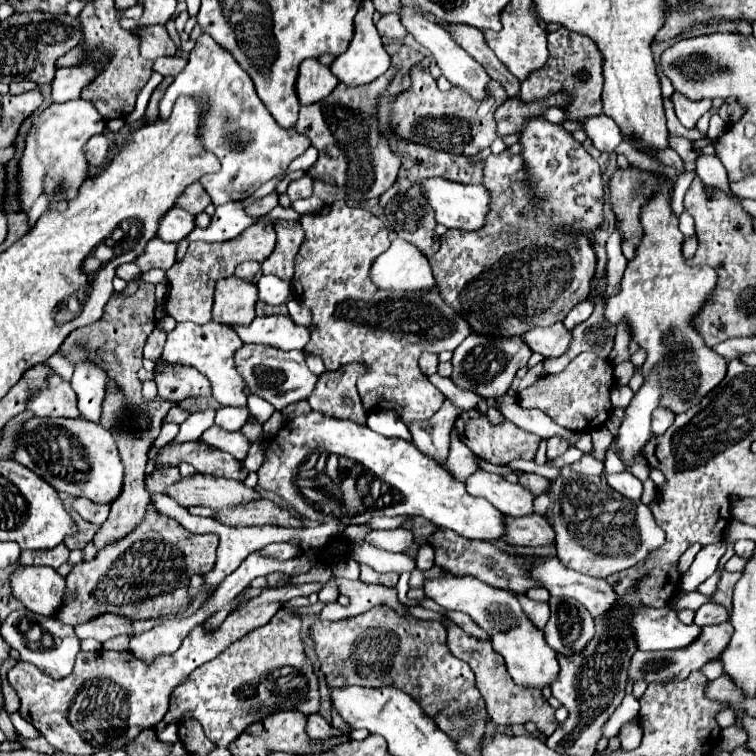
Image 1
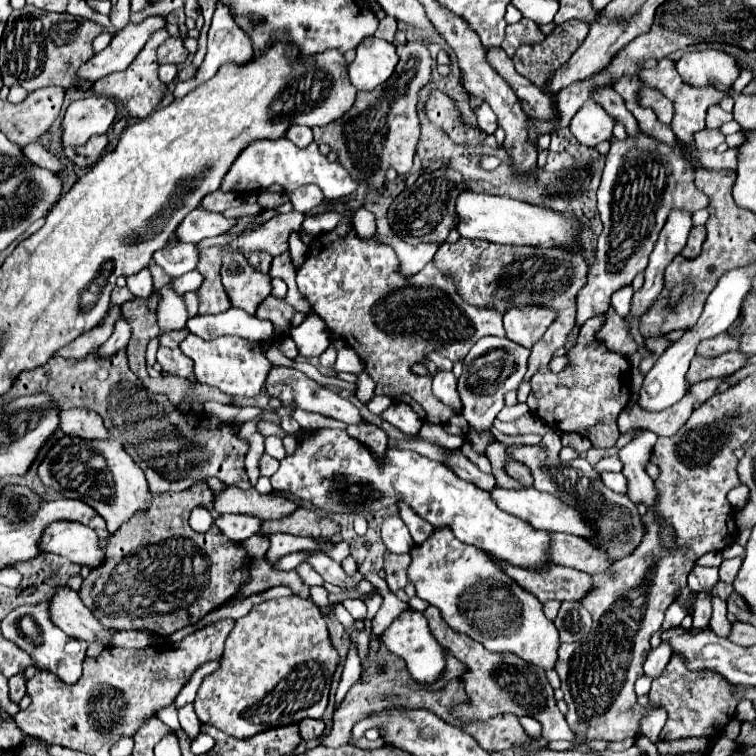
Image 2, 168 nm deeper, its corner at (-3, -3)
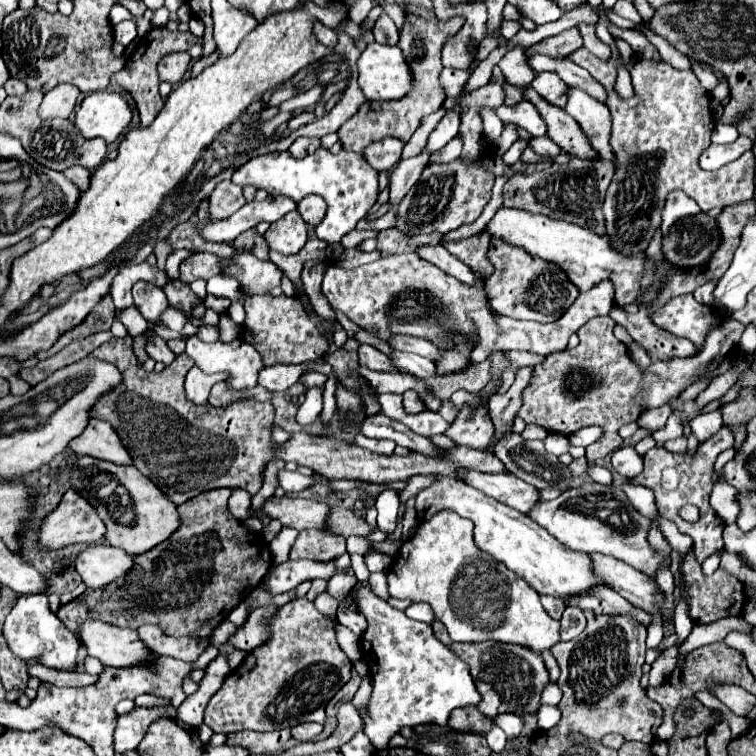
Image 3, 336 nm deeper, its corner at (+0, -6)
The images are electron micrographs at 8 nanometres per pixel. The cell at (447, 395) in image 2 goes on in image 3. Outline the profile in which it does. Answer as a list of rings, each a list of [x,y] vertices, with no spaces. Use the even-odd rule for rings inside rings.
[[[393,350],[391,352],[391,362],[403,374],[413,374],[417,378],[437,376],[435,364],[431,360],[427,360],[427,358],[423,358],[423,356],[417,356],[417,354],[407,354],[407,352]]]

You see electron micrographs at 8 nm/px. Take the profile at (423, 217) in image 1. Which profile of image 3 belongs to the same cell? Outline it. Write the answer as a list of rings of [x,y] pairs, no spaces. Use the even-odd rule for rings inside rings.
[[[499,66],[493,68],[493,76],[495,76],[495,82],[489,82],[461,98],[445,100],[445,104],[443,104],[445,112],[451,112],[457,106],[461,108],[461,114],[459,114],[461,126],[459,126],[457,136],[463,140],[463,152],[457,160],[453,160],[449,164],[433,164],[431,162],[425,166],[419,182],[409,190],[409,194],[397,206],[397,230],[407,232],[409,236],[429,234],[435,230],[447,234],[447,232],[459,228],[461,224],[471,224],[483,212],[485,204],[491,198],[495,174],[489,170],[483,170],[483,166],[481,166],[481,160],[491,156],[493,150],[489,148],[489,144],[483,138],[483,122],[479,118],[479,108],[483,108],[483,106],[497,108],[505,100],[505,90],[503,90],[505,76]]]

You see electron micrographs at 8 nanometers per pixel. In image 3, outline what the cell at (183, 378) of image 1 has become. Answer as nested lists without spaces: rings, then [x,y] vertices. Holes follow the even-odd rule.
[[[153,334],[153,336],[147,338],[145,350],[147,350],[147,354],[151,358],[155,358],[157,362],[163,362],[163,364],[171,364],[175,360],[175,354],[169,350],[167,342],[161,336],[157,336],[157,334]]]

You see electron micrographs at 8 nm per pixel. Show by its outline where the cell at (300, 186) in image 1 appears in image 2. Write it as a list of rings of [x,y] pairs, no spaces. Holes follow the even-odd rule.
[[[302,185],[302,189],[296,189],[290,195],[290,203],[300,213],[308,213],[312,207],[320,205],[322,199],[324,199],[324,195],[322,195],[322,191],[316,185]]]

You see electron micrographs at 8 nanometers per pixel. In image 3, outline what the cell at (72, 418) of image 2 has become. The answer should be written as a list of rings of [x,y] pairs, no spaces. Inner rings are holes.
[[[91,418],[85,432],[75,440],[71,440],[69,448],[75,454],[87,454],[113,464],[123,464],[123,466],[131,464],[131,454],[127,452],[127,448],[123,448],[123,442],[119,440],[111,424],[103,420]]]

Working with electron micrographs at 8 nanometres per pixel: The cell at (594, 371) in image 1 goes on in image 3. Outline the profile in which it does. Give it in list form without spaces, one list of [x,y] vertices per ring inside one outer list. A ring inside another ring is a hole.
[[[609,316],[589,320],[583,328],[577,330],[581,340],[577,348],[549,354],[541,364],[533,366],[531,382],[523,392],[523,404],[517,412],[517,416],[525,418],[525,422],[537,422],[547,432],[563,436],[571,436],[583,426],[601,426],[605,430],[603,438],[586,448],[586,458],[592,462],[597,458],[605,458],[623,444],[621,436],[617,434],[623,424],[635,422],[643,410],[663,406],[665,400],[685,390],[687,380],[703,372],[711,362],[727,356],[727,352],[731,352],[731,346],[739,342],[745,330],[741,322],[727,318],[721,328],[707,336],[707,342],[699,356],[651,362],[643,370],[629,358],[627,346],[615,340],[613,328],[615,322]]]

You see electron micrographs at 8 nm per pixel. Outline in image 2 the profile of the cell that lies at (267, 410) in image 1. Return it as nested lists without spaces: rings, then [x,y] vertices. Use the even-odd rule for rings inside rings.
[[[267,436],[265,438],[265,452],[281,461],[286,456],[282,439],[277,436]]]

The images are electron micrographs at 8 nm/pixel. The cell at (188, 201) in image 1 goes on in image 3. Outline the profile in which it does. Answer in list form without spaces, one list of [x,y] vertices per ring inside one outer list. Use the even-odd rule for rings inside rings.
[[[223,180],[223,184],[219,184],[215,192],[209,196],[209,212],[217,220],[223,220],[235,214],[243,204],[245,200],[243,200],[241,188],[231,180]]]

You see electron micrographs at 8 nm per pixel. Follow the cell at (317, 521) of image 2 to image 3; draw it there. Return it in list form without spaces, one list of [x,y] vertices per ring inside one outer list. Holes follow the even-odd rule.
[[[337,506],[331,516],[329,516],[329,532],[333,534],[341,534],[341,536],[351,536],[351,534],[357,534],[357,536],[369,536],[377,530],[377,526],[369,526],[365,522],[363,516],[357,516],[353,510],[349,508],[343,508],[343,506]]]

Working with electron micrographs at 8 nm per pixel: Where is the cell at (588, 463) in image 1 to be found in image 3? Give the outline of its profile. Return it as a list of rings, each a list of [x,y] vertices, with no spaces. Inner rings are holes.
[[[623,446],[623,448],[615,450],[611,456],[611,464],[613,464],[615,472],[619,472],[627,478],[633,478],[643,472],[643,458],[633,450],[633,446]]]

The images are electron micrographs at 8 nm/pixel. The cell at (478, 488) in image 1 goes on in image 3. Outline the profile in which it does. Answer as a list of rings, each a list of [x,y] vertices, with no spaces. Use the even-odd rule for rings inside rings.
[[[585,482],[579,488],[569,488],[551,502],[537,504],[529,518],[547,528],[549,534],[559,538],[571,550],[615,556],[651,578],[663,564],[663,556],[659,556],[659,552],[655,552],[647,540],[647,518],[635,512],[625,492],[617,486]]]

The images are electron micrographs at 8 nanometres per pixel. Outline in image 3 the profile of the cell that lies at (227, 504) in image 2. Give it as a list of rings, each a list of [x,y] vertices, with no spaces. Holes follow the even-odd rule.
[[[271,498],[263,506],[263,512],[271,518],[281,520],[283,526],[295,528],[295,530],[325,530],[327,528],[327,516],[331,514],[331,506],[321,500],[307,500],[307,498]]]

